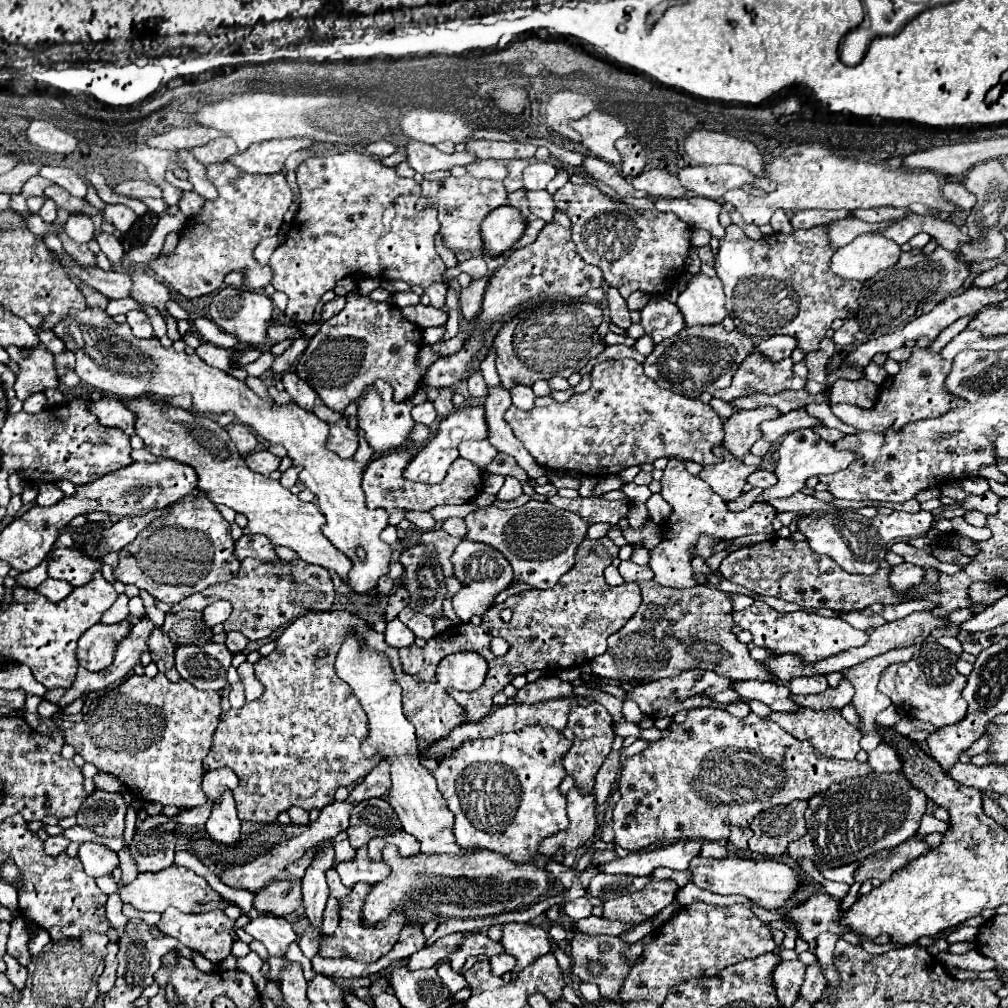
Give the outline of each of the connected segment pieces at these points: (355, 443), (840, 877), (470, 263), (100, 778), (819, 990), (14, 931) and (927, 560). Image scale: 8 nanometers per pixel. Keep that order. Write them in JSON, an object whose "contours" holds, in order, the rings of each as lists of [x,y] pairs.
{"contours":[[[[339,420],[335,424],[329,426],[331,434],[329,434],[329,450],[333,450],[335,454],[339,454],[341,458],[351,458],[357,448],[359,448],[359,436],[357,430],[351,430],[347,420]]],[[[851,863],[839,868],[825,868],[821,870],[821,874],[827,880],[834,882],[843,882],[849,885],[854,883],[854,872],[858,868],[857,863]]],[[[473,256],[473,258],[469,258],[467,262],[461,262],[461,264],[457,264],[455,268],[447,269],[445,271],[445,278],[454,279],[461,272],[471,274],[475,280],[477,280],[477,278],[483,278],[483,276],[487,274],[487,262],[485,262],[483,256]]],[[[99,772],[94,778],[95,790],[105,791],[105,792],[120,792],[121,782],[113,774]]],[[[817,964],[807,966],[805,982],[803,982],[803,986],[801,986],[801,996],[803,996],[809,1004],[813,1004],[813,1002],[819,1000],[819,996],[823,994],[823,990],[825,990],[825,980],[823,980],[823,976],[821,976],[821,970],[817,968]]],[[[21,916],[15,917],[11,923],[6,949],[19,964],[25,967],[31,962],[31,955],[28,951],[28,941],[29,935],[23,918]]],[[[895,542],[895,544],[891,544],[891,550],[893,550],[895,554],[899,554],[905,562],[911,562],[911,564],[921,566],[921,568],[939,568],[939,570],[943,570],[945,574],[953,574],[953,572],[961,570],[961,566],[943,564],[943,562],[939,562],[937,558],[933,558],[929,552],[925,552],[925,550],[921,550],[921,548],[915,548],[915,546],[911,546],[909,542]]]]}

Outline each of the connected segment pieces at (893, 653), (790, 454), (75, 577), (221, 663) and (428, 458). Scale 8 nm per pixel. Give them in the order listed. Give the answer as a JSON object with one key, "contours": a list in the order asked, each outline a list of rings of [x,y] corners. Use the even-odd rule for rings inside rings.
{"contours":[[[[913,644],[909,648],[899,648],[899,650],[889,650],[887,654],[881,654],[877,658],[865,660],[853,668],[847,668],[843,676],[847,676],[853,686],[855,686],[855,696],[853,696],[853,706],[857,708],[859,714],[859,732],[861,734],[869,734],[871,730],[875,730],[875,718],[881,710],[885,710],[891,700],[879,692],[877,682],[879,682],[879,674],[895,664],[895,662],[907,662],[913,658],[913,654],[917,654],[921,650],[921,644]]],[[[805,428],[805,430],[797,430],[791,432],[783,438],[783,442],[779,444],[779,462],[775,466],[775,474],[777,474],[777,484],[771,488],[765,488],[759,496],[757,502],[769,502],[773,498],[787,498],[799,490],[805,488],[805,480],[811,476],[821,476],[821,474],[835,474],[839,470],[845,470],[855,458],[857,454],[853,452],[837,452],[833,448],[831,442],[821,440],[817,434],[813,434],[813,430]]],[[[57,548],[49,554],[49,576],[57,578],[57,580],[64,580],[71,584],[71,586],[85,586],[97,572],[101,572],[103,562],[89,558],[81,552],[77,552],[75,548]]],[[[209,642],[205,646],[179,646],[175,650],[175,666],[183,680],[191,682],[197,690],[215,690],[221,692],[227,686],[227,668],[231,666],[233,654],[225,644]]],[[[463,408],[453,414],[449,414],[441,426],[439,432],[435,434],[433,440],[409,462],[409,466],[403,472],[405,480],[415,480],[415,482],[425,482],[425,484],[437,484],[445,478],[449,466],[459,458],[457,446],[465,440],[481,440],[487,436],[487,424],[485,424],[485,412],[483,408]]]]}

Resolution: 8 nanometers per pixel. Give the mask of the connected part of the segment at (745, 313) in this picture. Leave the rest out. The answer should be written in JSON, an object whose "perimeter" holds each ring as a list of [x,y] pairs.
{"perimeter":[[[735,224],[727,226],[725,238],[721,238],[719,252],[715,256],[715,270],[725,286],[727,312],[735,322],[739,332],[755,336],[757,340],[771,338],[775,334],[789,334],[801,346],[803,352],[813,352],[819,340],[825,338],[825,332],[831,328],[835,318],[849,318],[857,312],[857,296],[861,292],[861,282],[845,280],[829,270],[829,260],[833,250],[829,248],[829,238],[825,226],[795,230],[793,234],[771,234],[761,240],[751,240]]]}

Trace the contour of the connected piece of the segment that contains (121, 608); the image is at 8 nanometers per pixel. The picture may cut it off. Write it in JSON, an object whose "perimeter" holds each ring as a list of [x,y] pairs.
{"perimeter":[[[119,594],[115,604],[113,604],[113,608],[109,608],[109,612],[105,612],[101,616],[101,624],[117,624],[117,622],[121,622],[129,614],[127,602],[129,602],[129,596],[127,594]]]}

